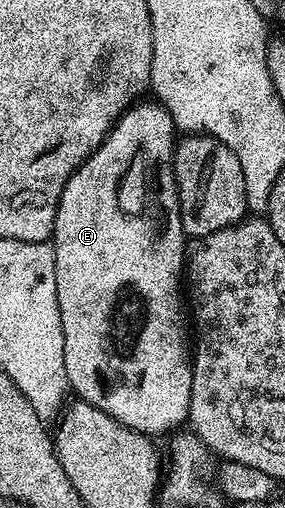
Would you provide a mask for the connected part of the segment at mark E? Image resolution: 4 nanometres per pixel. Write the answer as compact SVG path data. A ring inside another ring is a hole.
M136 102L136 103L133 103L133 104L132 104L132 106L131 106L131 107L130 107L130 108L128 108L128 109L127 109L127 110L125 110L125 111L124 111L124 112L123 112L123 113L122 113L122 114L121 114L121 115L120 115L120 118L119 118L119 120L117 120L117 122L116 122L116 125L114 125L114 126L113 126L113 127L112 127L112 129L111 129L111 130L109 130L109 132L108 132L108 136L107 136L107 137L106 137L106 139L105 139L105 140L104 140L104 141L103 141L103 142L101 142L101 143L100 143L100 145L99 145L99 146L97 146L97 148L96 148L96 151L95 151L95 152L93 152L93 153L92 153L92 155L91 155L91 156L89 156L89 157L88 157L88 161L87 161L87 162L86 162L86 163L84 163L84 164L81 164L81 166L80 166L80 169L78 169L78 170L77 170L77 172L75 172L75 173L74 173L74 175L72 175L72 177L70 177L70 178L69 178L69 180L68 180L68 181L67 181L67 182L66 182L66 186L65 186L65 187L64 187L64 189L63 189L63 190L62 190L62 198L61 198L61 199L60 199L60 205L59 205L59 206L58 206L58 210L57 210L57 211L56 211L56 231L55 231L55 233L54 233L54 247L55 247L55 250L56 250L56 289L57 289L57 290L58 290L58 310L59 310L59 311L60 311L60 317L61 317L61 318L62 318L62 334L63 334L63 335L64 335L64 357L65 357L65 358L66 358L66 378L67 378L67 379L68 379L68 386L69 386L69 389L71 389L71 391L72 391L72 392L73 392L73 393L75 393L75 392L76 392L76 393L75 393L75 395L76 395L76 396L77 396L77 397L79 397L79 399L81 399L81 400L85 400L85 402L87 402L87 403L88 403L88 404L89 404L89 405L90 405L90 406L98 406L98 410L102 410L102 411L103 411L103 412L105 412L105 413L106 413L106 414L110 414L110 418L114 418L114 419L115 419L115 420L117 420L117 421L118 421L118 422L122 422L122 423L123 423L123 424L125 424L125 426L126 426L126 427L127 427L127 428L132 428L132 429L134 429L134 430L135 430L135 432L143 432L143 433L144 433L144 435L145 435L145 436L147 436L147 437L149 437L149 438L156 438L156 435L158 435L158 434L159 434L159 432L168 432L168 431L169 431L169 432L168 432L168 433L171 433L171 432L172 432L172 431L173 431L173 430L176 430L176 429L179 429L179 428L180 428L180 427L181 427L181 425L183 425L183 424L184 424L184 423L185 423L185 421L187 421L187 418L188 418L188 411L189 411L189 410L190 410L190 390L191 390L191 389L192 389L192 357L193 357L193 355L194 355L194 352L193 352L193 349L192 349L192 348L191 348L191 347L190 347L190 328L189 328L189 325L188 325L188 328L187 328L187 326L186 326L186 325L184 325L184 316L185 316L185 320L186 320L186 300L185 300L185 297L184 297L184 300L183 300L183 298L182 298L182 297L180 297L180 284L181 284L181 288L182 288L182 281L183 281L183 280L184 280L184 279L185 279L185 276L186 276L186 247L185 247L185 248L184 248L184 243L186 243L186 237L185 237L185 235L184 235L184 227L183 227L183 226L182 226L182 218L181 218L181 217L180 217L180 199L179 199L179 198L178 198L178 186L177 186L177 185L176 185L176 171L175 171L175 170L174 170L174 166L173 166L173 165L172 165L172 163L173 163L173 162L174 162L174 158L175 158L175 157L176 157L176 145L177 145L177 143L178 143L178 129L177 129L177 126L176 126L176 123L175 123L175 122L174 122L174 121L173 121L173 120L172 120L172 116L171 116L171 115L170 115L170 114L169 114L169 112L167 112L167 110L165 110L165 109L164 109L164 108L163 108L163 106L162 106L162 105L161 105L161 104L159 104L159 103L158 103L158 102L151 102L151 103L152 103L152 104L144 104L144 103L145 103L145 102Z

